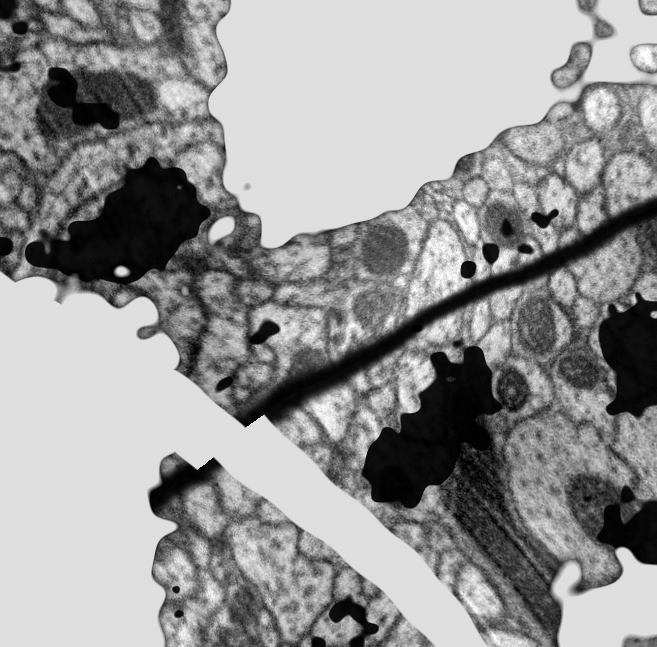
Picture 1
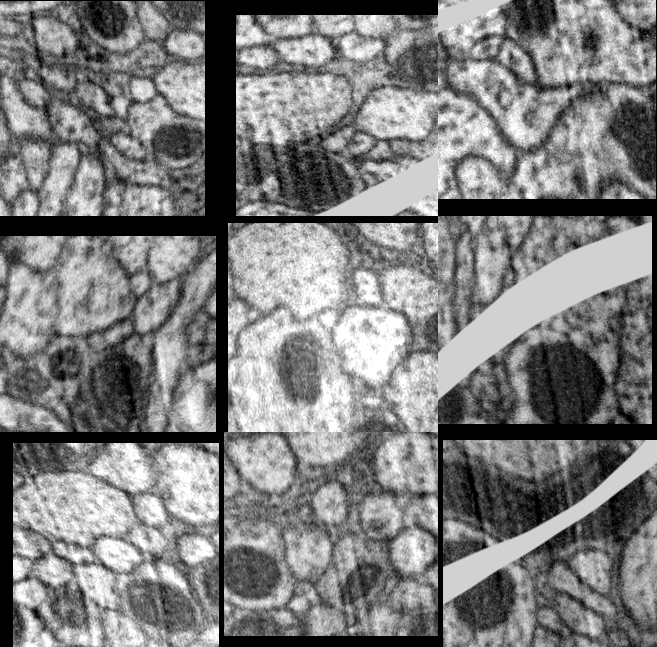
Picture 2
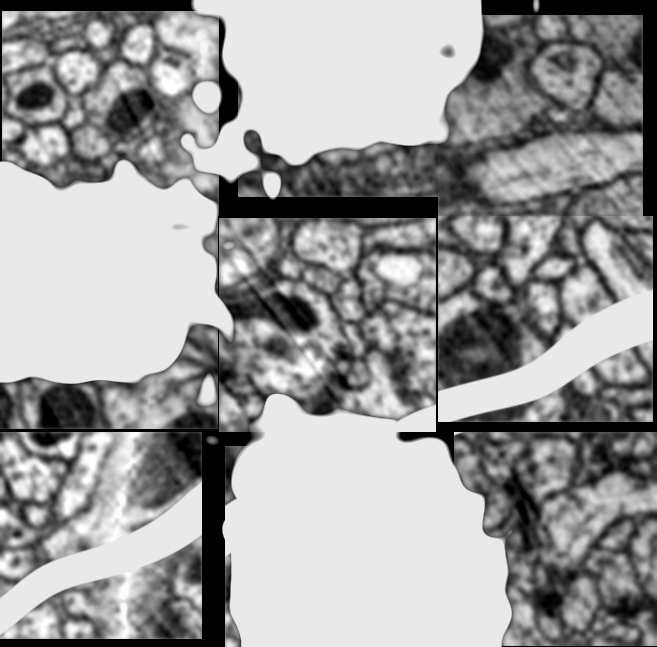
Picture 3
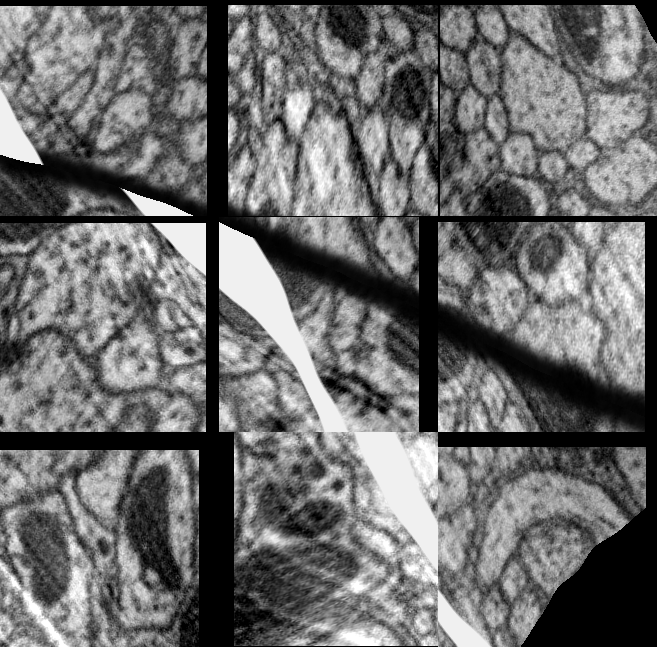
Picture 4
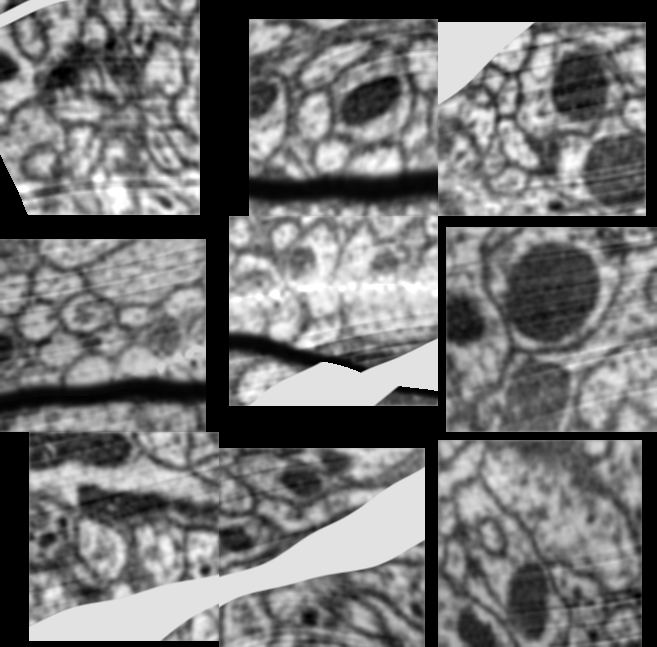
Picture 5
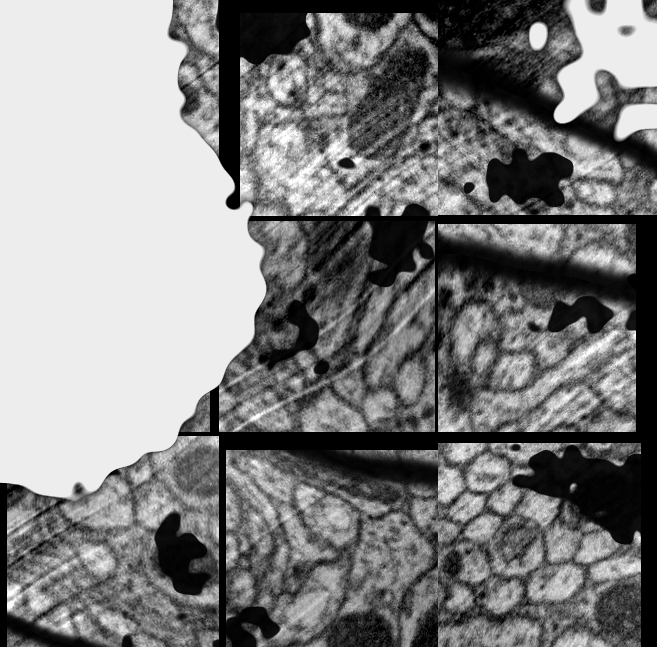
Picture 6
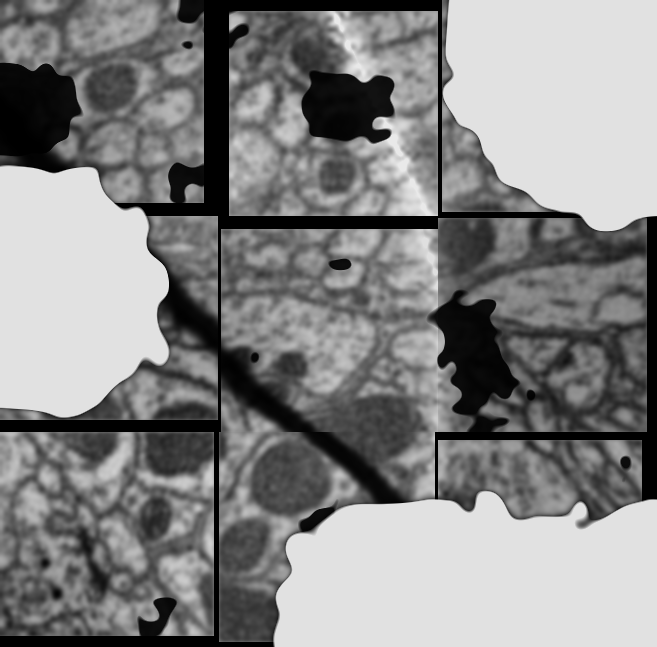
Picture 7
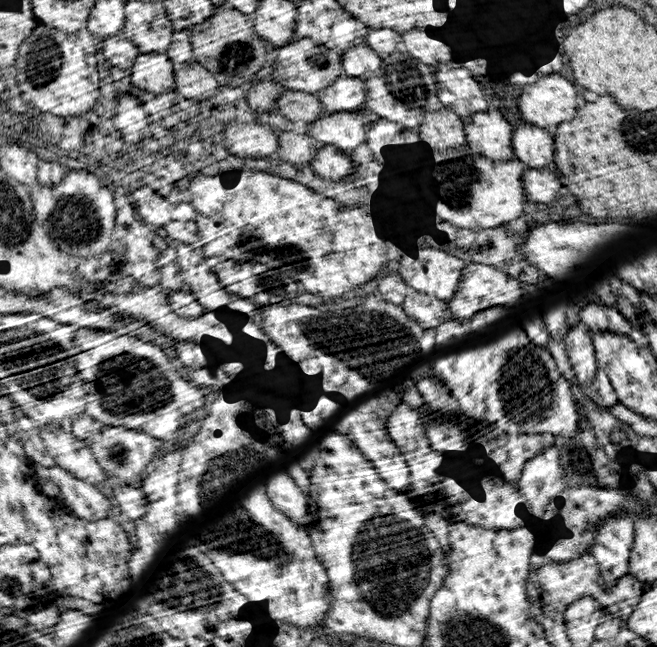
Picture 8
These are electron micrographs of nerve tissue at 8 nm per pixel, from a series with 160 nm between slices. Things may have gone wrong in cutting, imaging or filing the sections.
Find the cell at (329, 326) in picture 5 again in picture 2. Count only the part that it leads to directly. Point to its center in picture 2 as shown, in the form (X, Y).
(352, 47)

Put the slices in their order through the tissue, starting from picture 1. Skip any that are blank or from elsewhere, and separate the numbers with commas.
1, 2, 4, 6, 5, 3, 8, 7

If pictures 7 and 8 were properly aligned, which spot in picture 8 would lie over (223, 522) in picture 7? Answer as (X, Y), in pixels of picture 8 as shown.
(207, 464)

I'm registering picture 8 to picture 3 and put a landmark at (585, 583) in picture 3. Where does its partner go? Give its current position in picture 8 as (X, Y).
(589, 587)

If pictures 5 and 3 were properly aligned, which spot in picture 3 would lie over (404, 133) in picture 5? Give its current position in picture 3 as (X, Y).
(59, 124)

